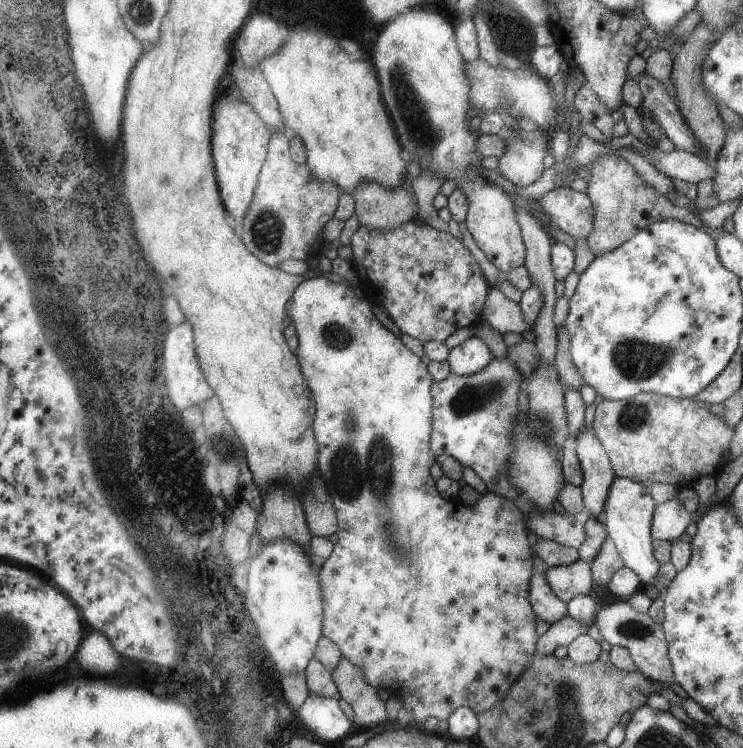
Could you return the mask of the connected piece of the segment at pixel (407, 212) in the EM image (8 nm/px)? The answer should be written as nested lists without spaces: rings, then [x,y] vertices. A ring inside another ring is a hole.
[[[364,180],[351,193],[358,224],[368,230],[392,230],[418,217],[418,200],[406,182],[398,188],[386,188]]]

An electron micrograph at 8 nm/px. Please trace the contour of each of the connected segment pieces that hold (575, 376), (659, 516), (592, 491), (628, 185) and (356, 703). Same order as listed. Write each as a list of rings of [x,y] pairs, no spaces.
[[[565,326],[557,328],[557,349],[554,357],[554,366],[558,370],[558,380],[562,384],[562,390],[580,390],[584,385],[580,372],[575,367],[570,354],[570,334]]]
[[[676,497],[662,504],[656,505],[654,523],[651,526],[651,535],[654,541],[673,542],[681,536],[686,528],[695,522],[695,517],[690,514],[683,503]]]
[[[584,424],[584,430],[574,440],[583,472],[581,490],[585,510],[592,518],[603,520],[606,494],[610,492],[610,486],[614,484],[617,476],[593,426]]]
[[[617,155],[597,156],[587,165],[584,165],[590,178],[586,184],[586,194],[595,205],[595,228],[586,237],[588,246],[596,255],[611,252],[619,248],[626,241],[634,238],[640,230],[648,228],[650,224],[663,220],[677,220],[684,224],[695,226],[698,230],[704,230],[706,234],[718,238],[720,234],[726,234],[722,227],[712,230],[708,228],[698,216],[695,210],[676,206],[667,194],[662,194],[654,187],[648,185],[635,171],[634,166],[624,157]]]
[[[342,656],[331,673],[340,698],[352,706],[355,728],[370,730],[389,721],[385,702],[378,697],[376,688],[368,684],[360,666]]]

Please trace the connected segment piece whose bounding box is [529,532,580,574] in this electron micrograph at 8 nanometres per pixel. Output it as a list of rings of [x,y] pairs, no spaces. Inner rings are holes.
[[[530,532],[529,536],[534,554],[534,572],[544,574],[548,567],[568,566],[568,564],[580,559],[577,548],[542,539],[534,532]]]

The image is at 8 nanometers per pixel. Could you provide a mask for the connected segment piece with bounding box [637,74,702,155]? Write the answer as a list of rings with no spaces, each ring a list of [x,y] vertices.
[[[640,76],[637,79],[642,93],[644,107],[663,128],[664,135],[673,143],[676,149],[682,149],[691,154],[700,154],[702,146],[696,136],[686,126],[676,101],[670,97],[668,90],[651,76]]]

